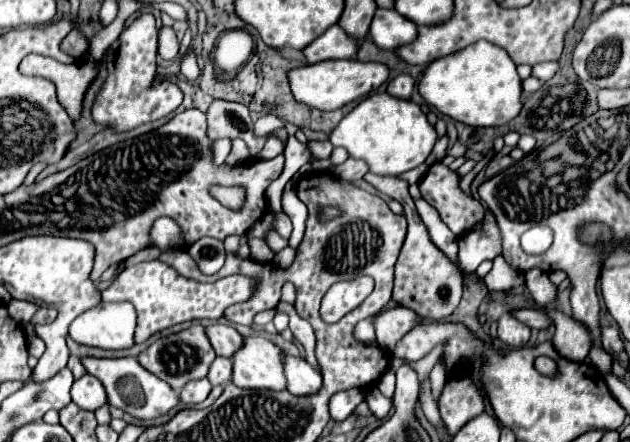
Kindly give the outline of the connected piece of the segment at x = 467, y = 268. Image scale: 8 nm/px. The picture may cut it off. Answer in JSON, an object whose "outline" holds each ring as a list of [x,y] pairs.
{"outline":[[[489,210],[485,212],[485,222],[489,224],[481,234],[467,232],[465,236],[459,238],[457,260],[459,260],[459,268],[465,274],[475,272],[483,260],[493,260],[497,254],[501,254],[501,240],[499,240],[501,236],[499,236],[495,218]]]}

